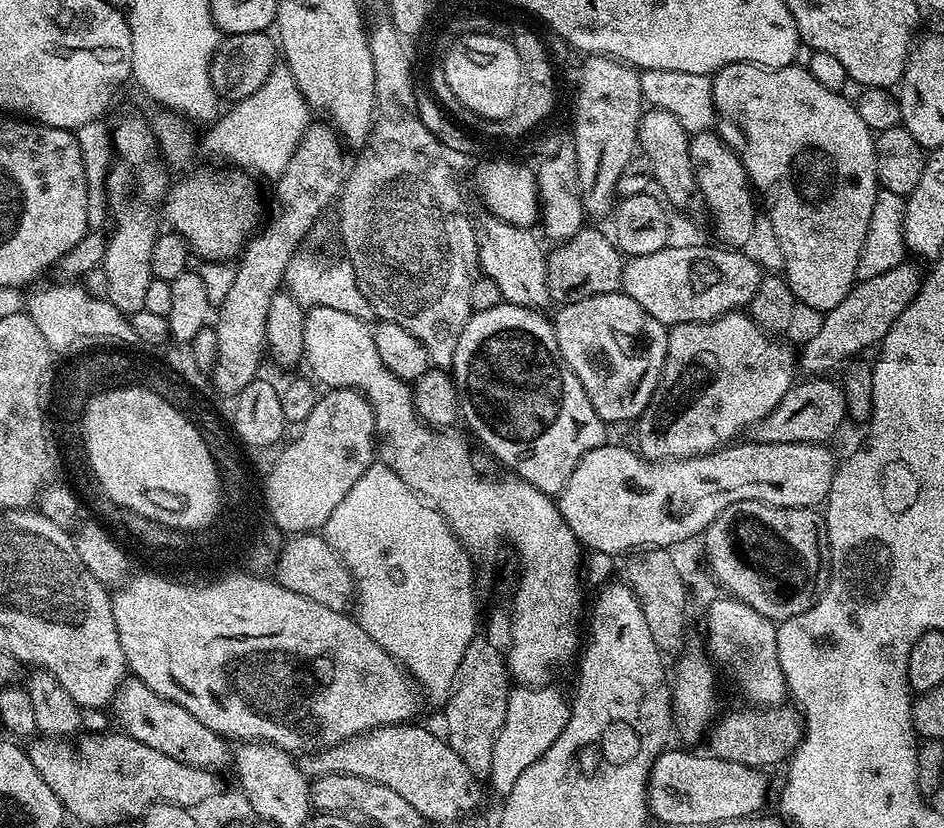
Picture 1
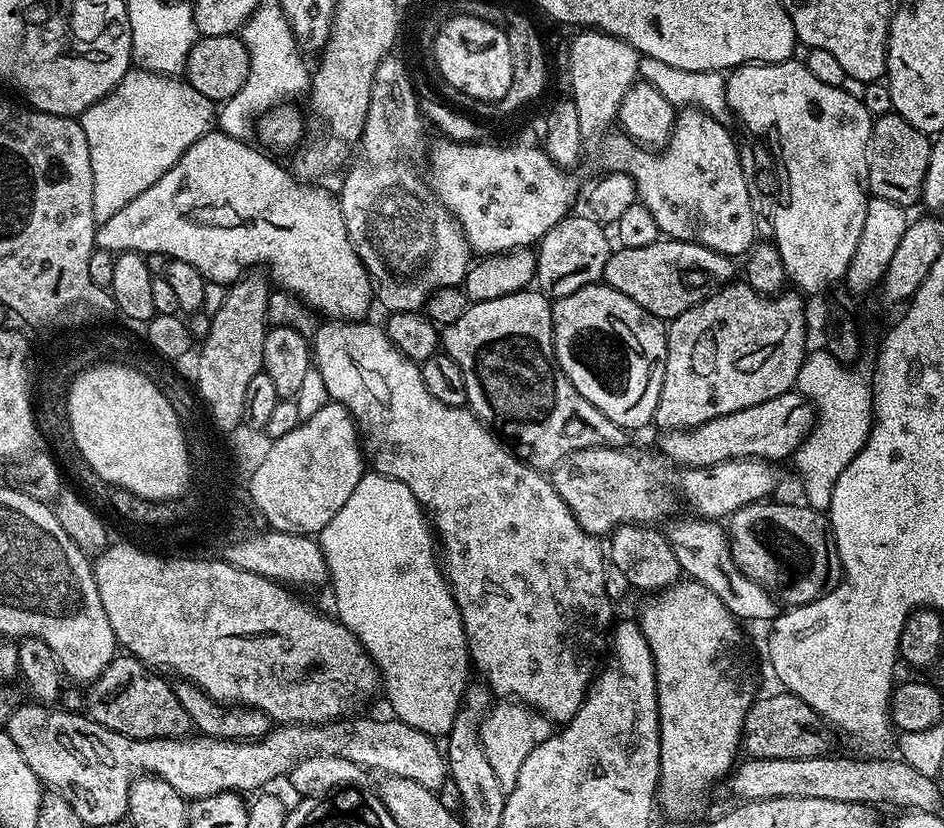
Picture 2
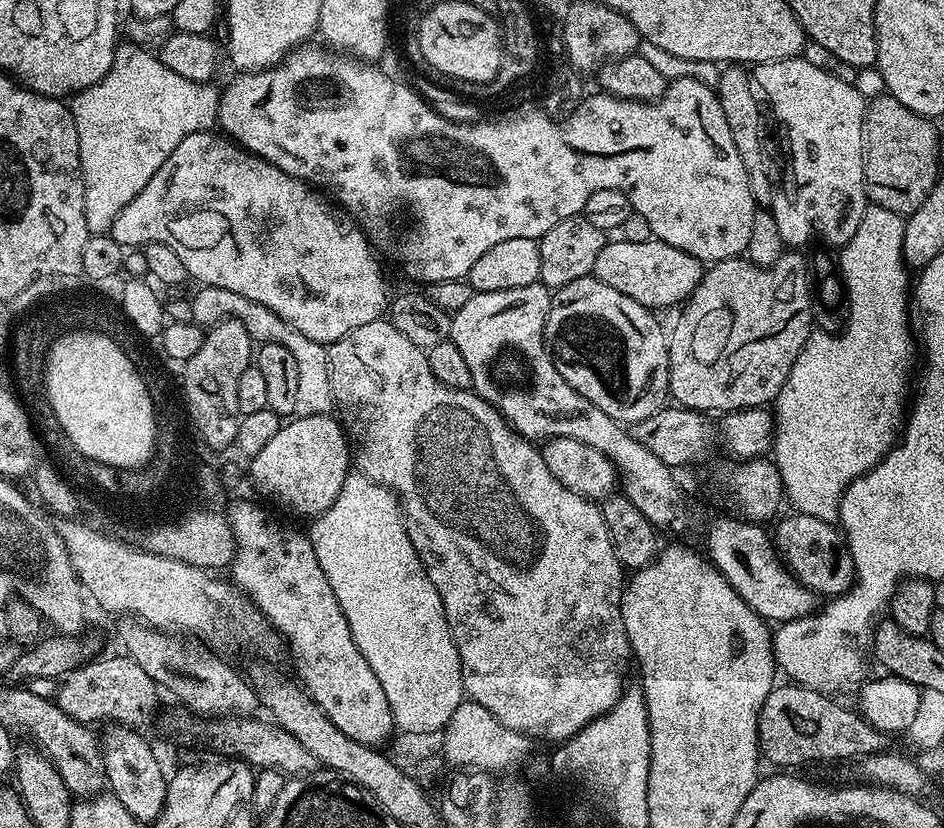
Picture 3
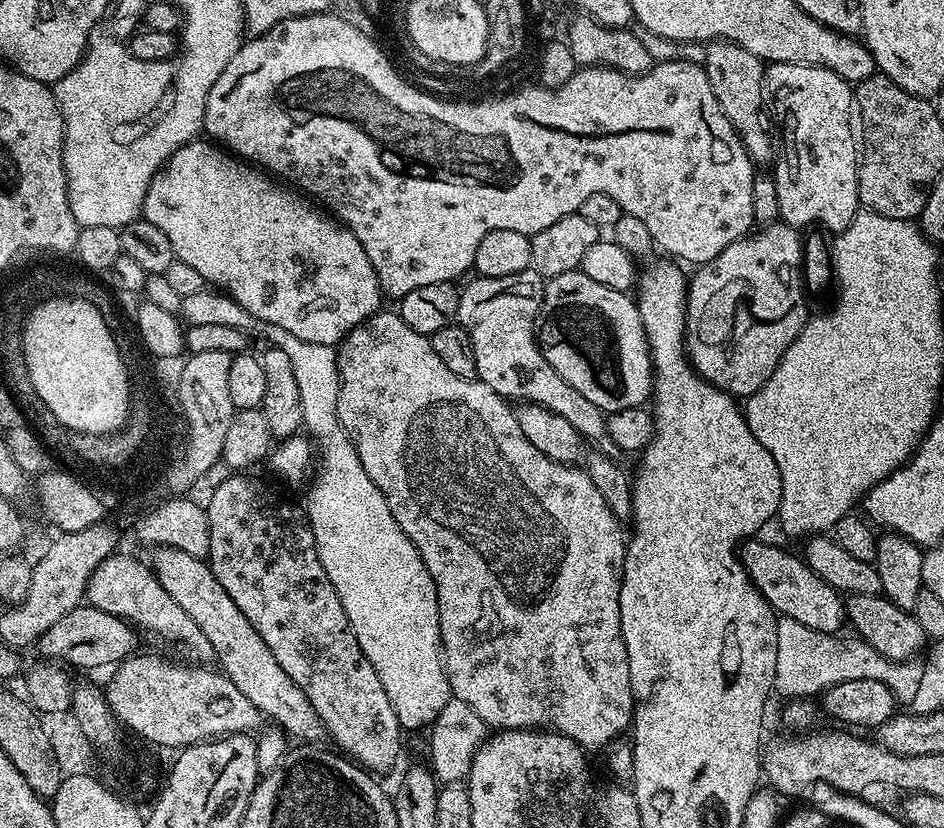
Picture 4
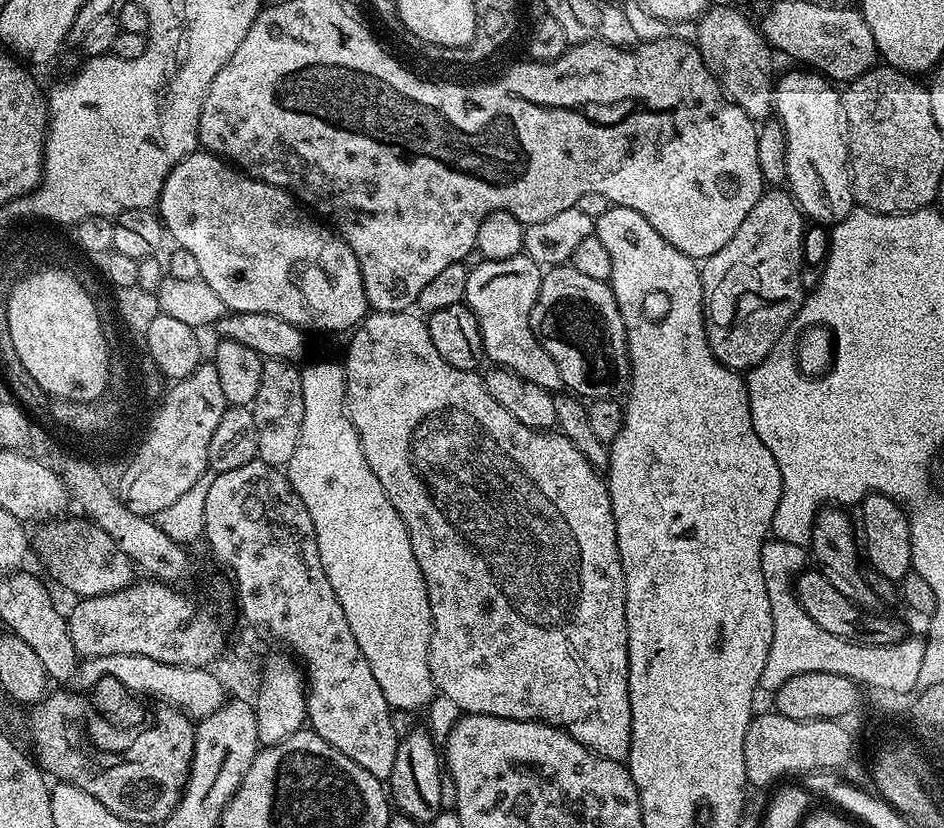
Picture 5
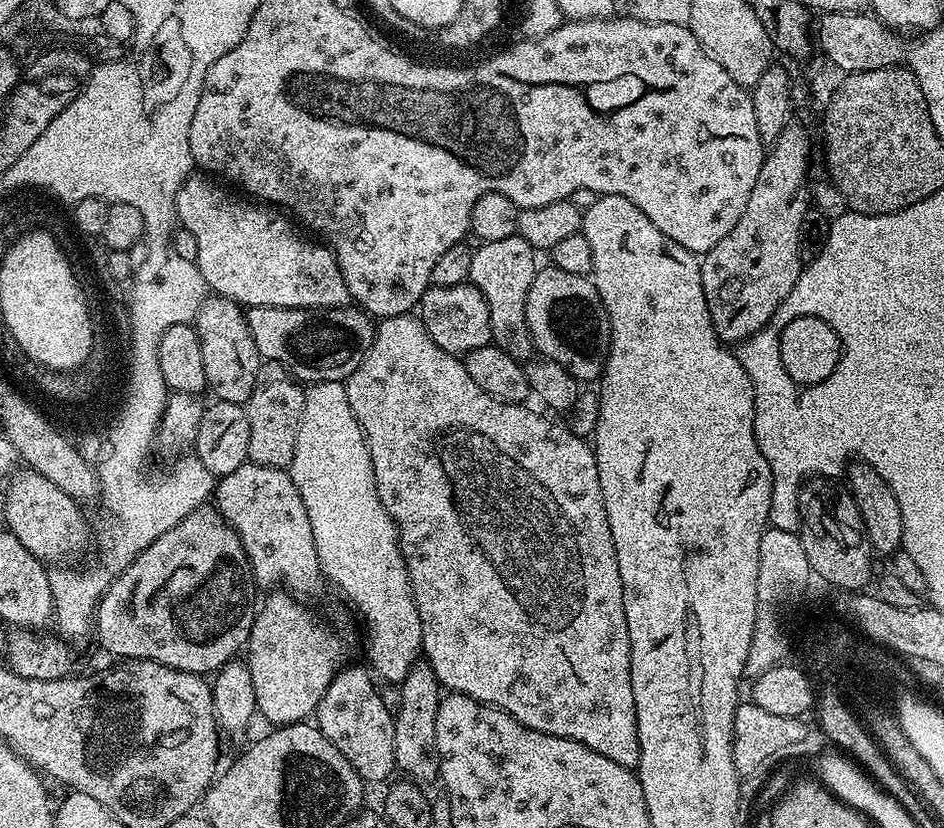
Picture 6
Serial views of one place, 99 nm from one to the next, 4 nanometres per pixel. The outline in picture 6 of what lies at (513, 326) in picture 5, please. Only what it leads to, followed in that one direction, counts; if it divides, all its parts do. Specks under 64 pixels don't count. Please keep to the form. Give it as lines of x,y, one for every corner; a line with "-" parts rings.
518,235
501,238
499,242
483,242
479,247
472,253
468,280
486,298
486,306
490,306
492,343
516,360
531,361
534,349
526,326
526,294
530,294
530,282
534,282
538,271
537,249

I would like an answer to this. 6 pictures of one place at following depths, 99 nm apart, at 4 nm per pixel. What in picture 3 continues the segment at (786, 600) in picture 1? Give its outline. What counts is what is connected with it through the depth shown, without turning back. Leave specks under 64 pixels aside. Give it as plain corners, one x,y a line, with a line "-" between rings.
796,512
791,515
775,521
774,543
784,567
817,597
831,598
847,592
855,581
856,567
841,529
835,523
812,518
810,514

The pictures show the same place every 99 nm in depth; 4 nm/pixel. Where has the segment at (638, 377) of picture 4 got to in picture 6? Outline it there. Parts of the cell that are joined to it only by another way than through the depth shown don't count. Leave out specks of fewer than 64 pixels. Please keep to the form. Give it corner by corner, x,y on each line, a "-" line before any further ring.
547,267
537,271
534,282
530,282
530,294
526,294
526,326
532,335
532,347
543,359
558,362
576,380
599,381
612,337
606,306
602,306
602,298
589,277

